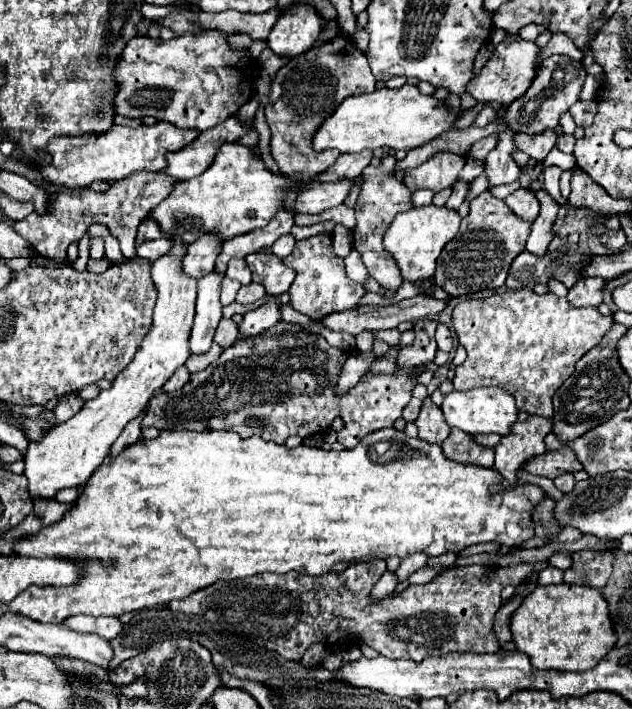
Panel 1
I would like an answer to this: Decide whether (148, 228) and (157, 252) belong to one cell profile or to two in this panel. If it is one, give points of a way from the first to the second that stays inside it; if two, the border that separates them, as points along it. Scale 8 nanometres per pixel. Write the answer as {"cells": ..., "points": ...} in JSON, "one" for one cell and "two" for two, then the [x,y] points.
{"cells":"two","points":[[137,244],[144,242],[145,240],[162,238],[164,235]]}

